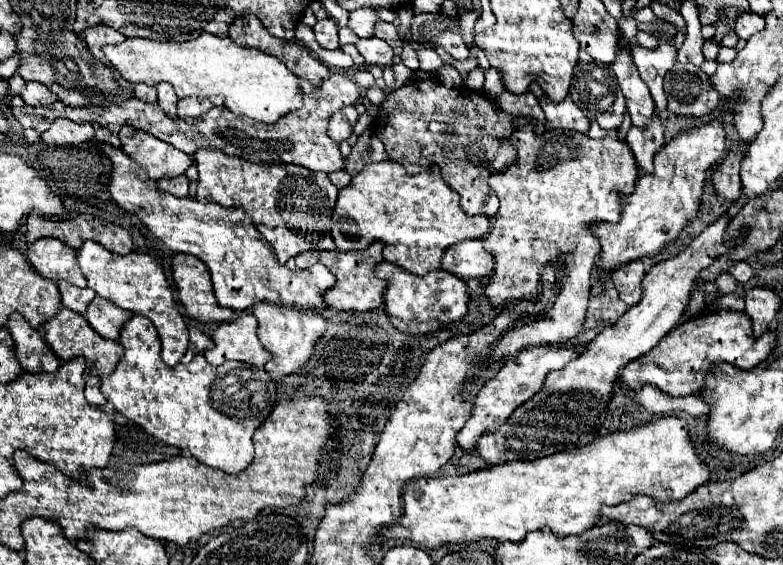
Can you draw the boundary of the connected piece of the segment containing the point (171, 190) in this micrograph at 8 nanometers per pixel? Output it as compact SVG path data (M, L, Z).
M178 176L178 178L174 178L174 180L162 178L162 180L158 182L158 186L160 186L164 192L168 192L168 194L172 194L172 196L176 196L176 198L186 198L186 196L188 196L188 178L186 178L186 176Z

